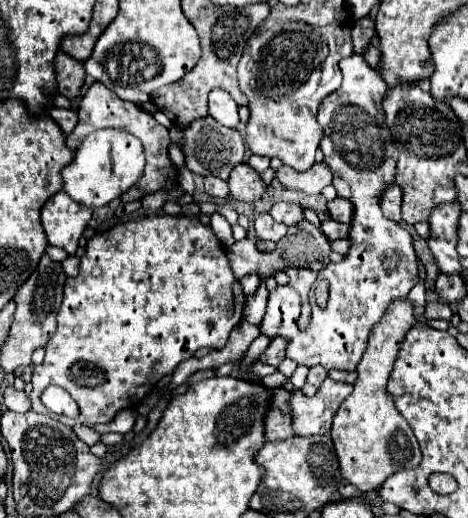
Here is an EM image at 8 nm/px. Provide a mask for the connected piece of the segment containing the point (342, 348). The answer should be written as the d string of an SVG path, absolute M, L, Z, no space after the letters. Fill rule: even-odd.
M352 55L340 61L340 69L344 73L342 87L328 95L320 109L318 109L318 123L324 129L324 137L320 143L320 149L324 153L324 161L328 167L334 171L334 181L332 185L338 191L338 197L352 201L354 205L354 217L350 221L350 251L344 255L340 263L326 265L322 273L318 273L318 279L328 279L330 281L330 299L324 309L320 309L314 301L314 291L310 293L310 305L312 305L312 321L306 331L298 327L298 317L300 317L300 307L302 301L298 293L294 293L292 287L276 287L270 291L268 297L268 311L260 323L260 331L266 337L286 337L288 339L288 349L286 357L294 359L298 365L314 367L322 365L326 369L342 369L342 371L354 371L358 361L362 359L362 353L366 349L368 333L370 329L380 321L384 315L386 307L394 299L404 299L408 291L418 283L418 263L416 263L416 251L412 247L412 237L410 233L386 219L382 215L382 209L378 205L378 197L382 197L382 189L386 185L394 183L394 171L396 171L396 161L398 161L398 149L390 137L388 125L386 125L386 115L382 113L382 97L388 91L386 81L382 75L372 69L362 55Z

